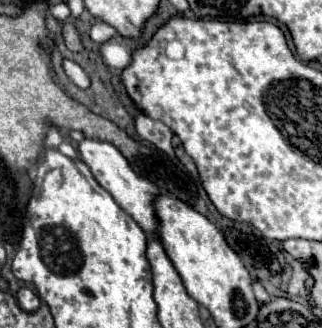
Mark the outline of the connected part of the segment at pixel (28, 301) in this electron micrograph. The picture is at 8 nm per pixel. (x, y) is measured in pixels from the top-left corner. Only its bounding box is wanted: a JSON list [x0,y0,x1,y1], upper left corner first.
[16,287,42,311]

